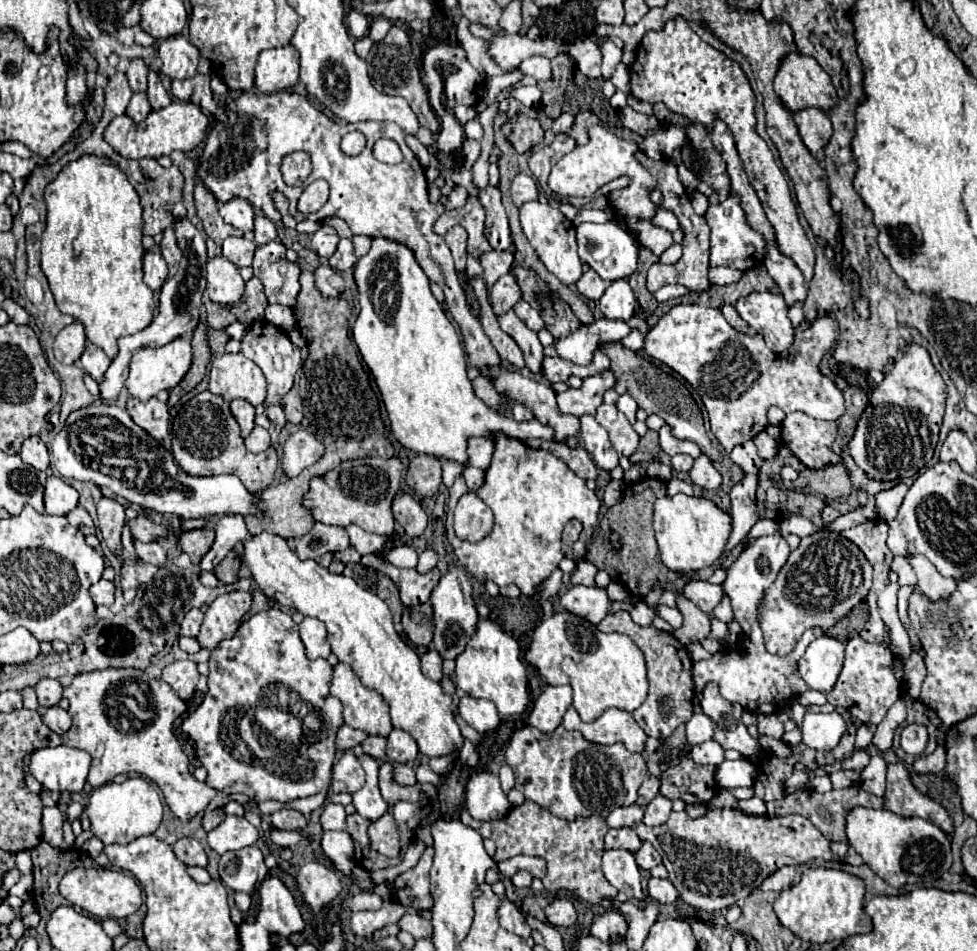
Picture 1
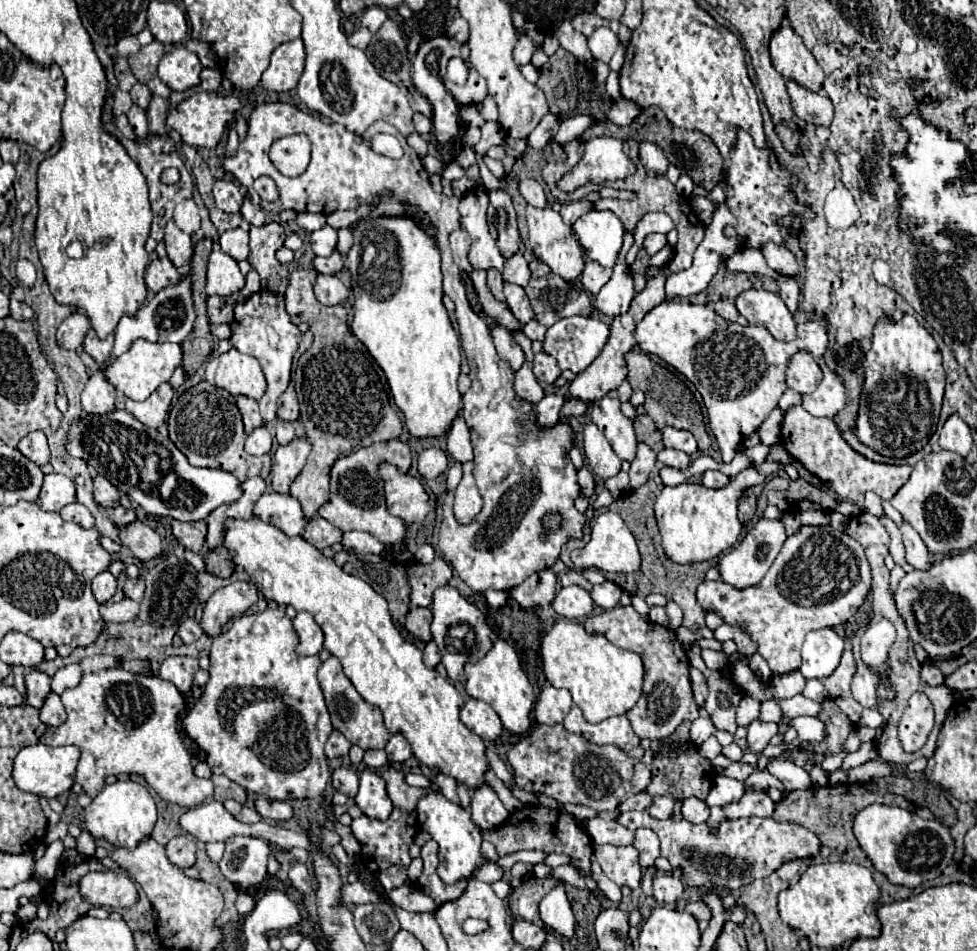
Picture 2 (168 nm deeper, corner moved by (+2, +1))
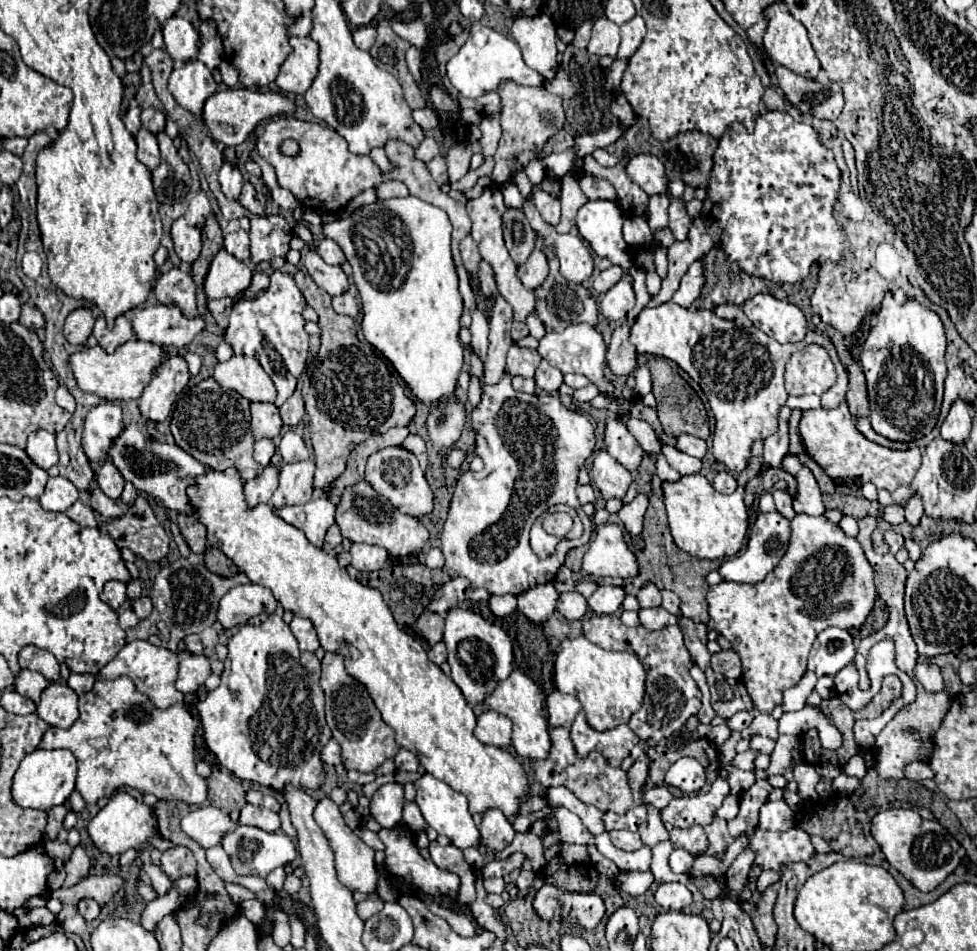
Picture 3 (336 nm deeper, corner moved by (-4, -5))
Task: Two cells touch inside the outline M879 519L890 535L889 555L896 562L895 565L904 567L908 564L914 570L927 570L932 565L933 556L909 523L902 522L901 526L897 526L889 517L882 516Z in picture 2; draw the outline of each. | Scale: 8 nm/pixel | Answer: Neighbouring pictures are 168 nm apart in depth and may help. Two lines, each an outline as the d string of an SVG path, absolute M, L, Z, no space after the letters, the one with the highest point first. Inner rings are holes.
M882 516L879 518L882 524L885 525L886 531L891 538L891 543L889 545L889 555L891 555L892 559L896 562L895 565L899 565L900 567L904 567L906 565L905 558L905 549L902 541L902 536L900 534L899 526L892 522L889 517Z
M902 522L899 530L904 544L906 563L914 567L914 570L927 570L934 558L920 535L907 522Z

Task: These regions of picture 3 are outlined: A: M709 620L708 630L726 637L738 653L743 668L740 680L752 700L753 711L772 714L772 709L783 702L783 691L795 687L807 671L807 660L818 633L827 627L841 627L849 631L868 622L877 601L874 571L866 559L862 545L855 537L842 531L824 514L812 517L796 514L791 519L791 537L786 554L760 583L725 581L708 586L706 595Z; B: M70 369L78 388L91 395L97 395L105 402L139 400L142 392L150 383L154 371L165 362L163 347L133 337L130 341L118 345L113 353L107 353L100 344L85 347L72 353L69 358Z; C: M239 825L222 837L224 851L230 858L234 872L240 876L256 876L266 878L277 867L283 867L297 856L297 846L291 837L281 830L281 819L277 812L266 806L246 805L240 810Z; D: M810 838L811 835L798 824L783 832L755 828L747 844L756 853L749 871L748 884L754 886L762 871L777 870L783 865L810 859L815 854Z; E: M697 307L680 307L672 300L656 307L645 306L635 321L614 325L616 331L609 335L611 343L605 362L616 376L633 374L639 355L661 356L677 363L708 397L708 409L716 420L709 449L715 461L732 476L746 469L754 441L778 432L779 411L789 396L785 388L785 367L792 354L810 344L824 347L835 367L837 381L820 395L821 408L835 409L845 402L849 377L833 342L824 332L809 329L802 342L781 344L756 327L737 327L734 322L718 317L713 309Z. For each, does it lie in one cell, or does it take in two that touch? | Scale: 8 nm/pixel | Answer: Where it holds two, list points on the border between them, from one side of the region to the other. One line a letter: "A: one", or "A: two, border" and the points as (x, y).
A: one
B: one
C: two, border (239, 824), (254, 825), (269, 831), (280, 830)
D: one
E: two, border (632, 321), (629, 327), (628, 339), (633, 346), (636, 356)

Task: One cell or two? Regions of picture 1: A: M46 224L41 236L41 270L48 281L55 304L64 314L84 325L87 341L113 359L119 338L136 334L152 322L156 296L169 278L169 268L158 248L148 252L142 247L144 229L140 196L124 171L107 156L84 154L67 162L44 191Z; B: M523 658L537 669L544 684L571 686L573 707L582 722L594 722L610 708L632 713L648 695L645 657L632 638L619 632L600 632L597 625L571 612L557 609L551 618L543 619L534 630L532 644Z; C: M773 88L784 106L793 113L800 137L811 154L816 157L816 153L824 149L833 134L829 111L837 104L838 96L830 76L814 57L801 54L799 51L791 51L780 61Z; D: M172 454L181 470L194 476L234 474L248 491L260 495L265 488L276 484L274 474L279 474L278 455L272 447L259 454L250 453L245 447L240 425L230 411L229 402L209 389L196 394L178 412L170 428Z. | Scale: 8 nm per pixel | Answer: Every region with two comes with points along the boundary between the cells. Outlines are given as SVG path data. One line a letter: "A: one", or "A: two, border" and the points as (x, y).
A: two, border (146, 251), (142, 257), (142, 280), (156, 292)
B: one
C: two, border (792, 112), (806, 106), (817, 106), (828, 112)
D: one

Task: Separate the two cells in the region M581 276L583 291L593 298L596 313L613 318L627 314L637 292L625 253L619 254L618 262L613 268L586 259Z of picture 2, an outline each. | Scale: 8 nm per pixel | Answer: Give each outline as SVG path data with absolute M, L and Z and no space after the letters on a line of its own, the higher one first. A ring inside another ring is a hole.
M621 252L610 281L593 297L594 311L613 318L627 314L636 295L631 269Z
M586 259L584 270L582 270L580 282L582 283L583 291L587 292L590 297L598 295L598 292L612 276L613 268L600 266L596 261Z

